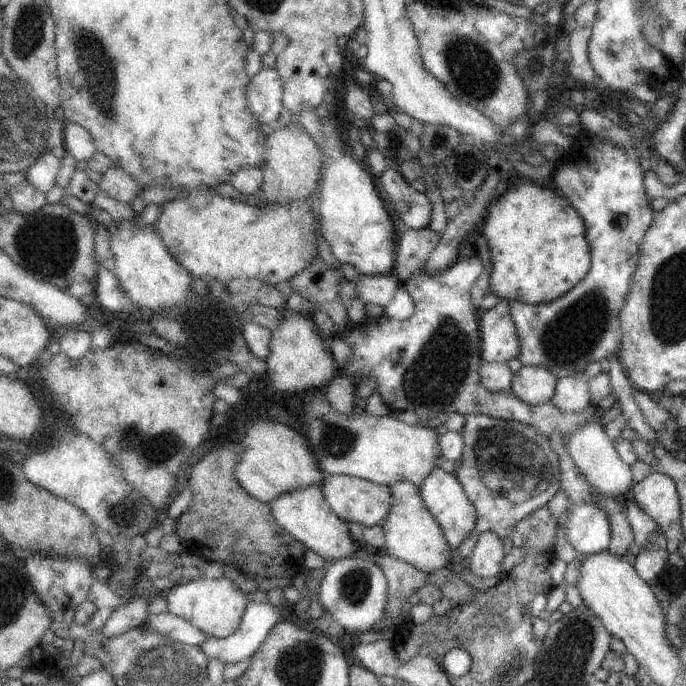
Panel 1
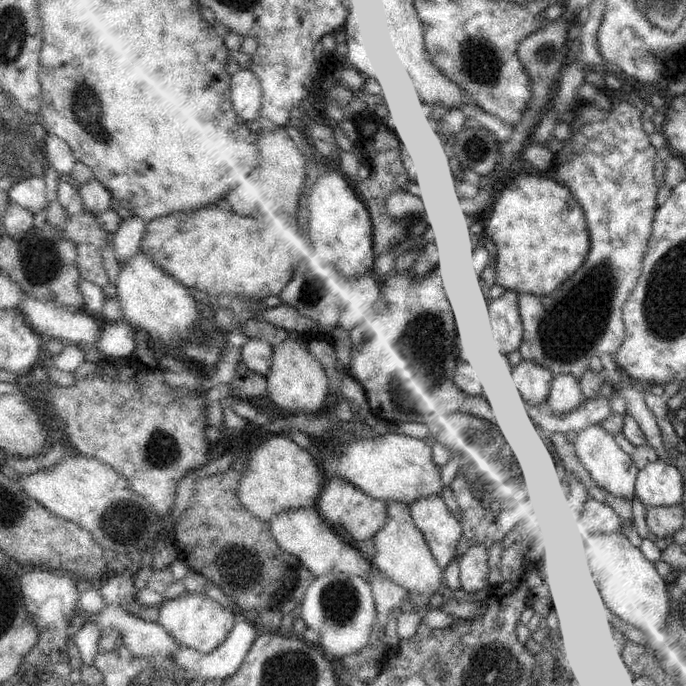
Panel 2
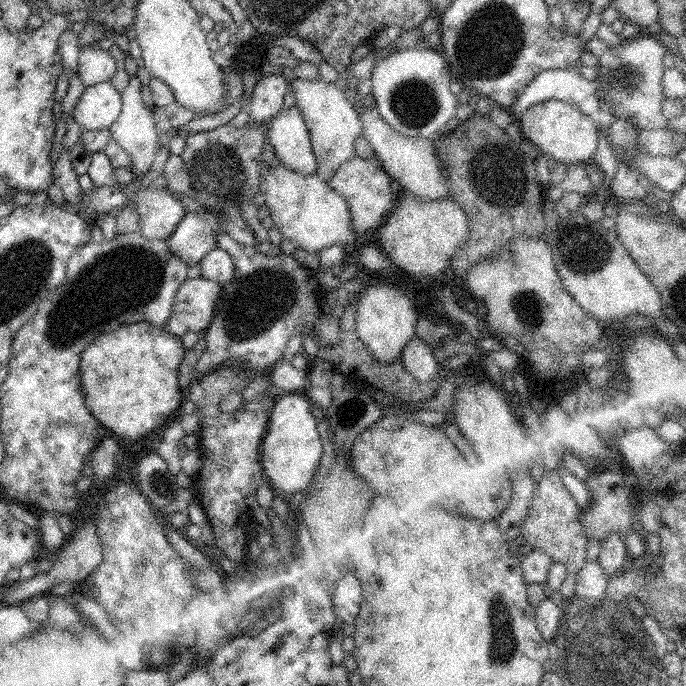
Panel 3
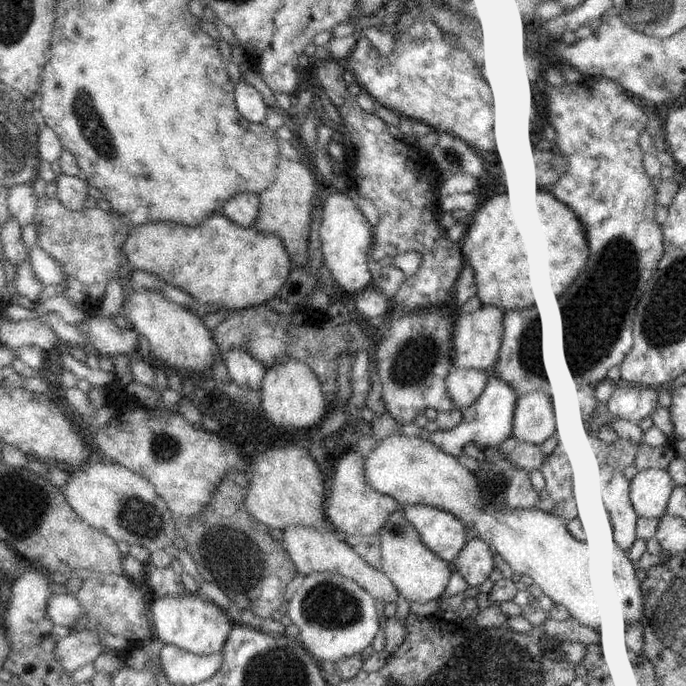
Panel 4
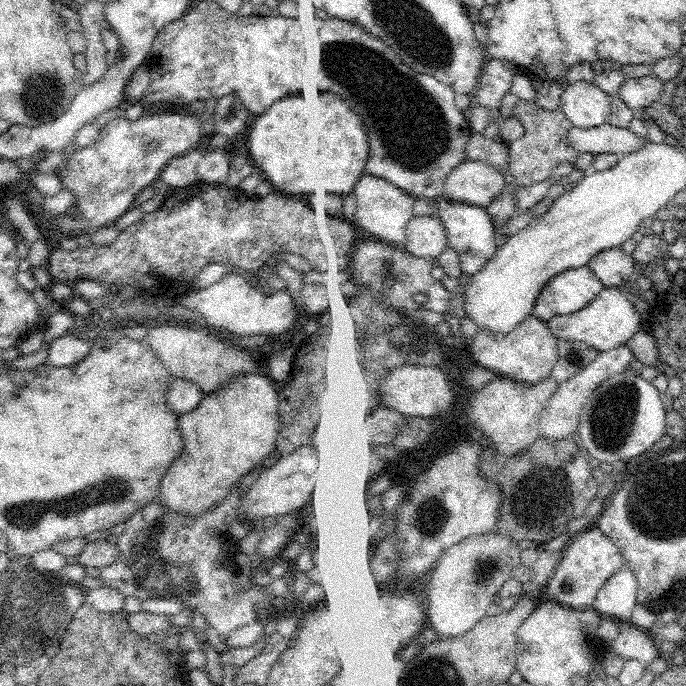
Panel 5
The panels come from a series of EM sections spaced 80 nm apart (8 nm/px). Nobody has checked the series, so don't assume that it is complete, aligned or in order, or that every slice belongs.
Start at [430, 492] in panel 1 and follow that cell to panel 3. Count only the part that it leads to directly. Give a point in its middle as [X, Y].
[290, 138]

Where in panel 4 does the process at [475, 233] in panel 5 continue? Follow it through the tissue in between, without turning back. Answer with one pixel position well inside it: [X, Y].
[489, 422]

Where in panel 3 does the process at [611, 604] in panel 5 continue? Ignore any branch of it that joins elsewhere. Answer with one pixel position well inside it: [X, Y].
[567, 84]

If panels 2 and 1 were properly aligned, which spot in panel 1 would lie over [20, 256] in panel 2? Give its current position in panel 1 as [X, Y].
[27, 246]

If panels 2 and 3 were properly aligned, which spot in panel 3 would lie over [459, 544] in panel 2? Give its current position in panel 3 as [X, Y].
[275, 126]

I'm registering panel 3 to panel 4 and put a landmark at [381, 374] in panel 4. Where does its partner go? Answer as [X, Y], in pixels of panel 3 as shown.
[300, 302]

